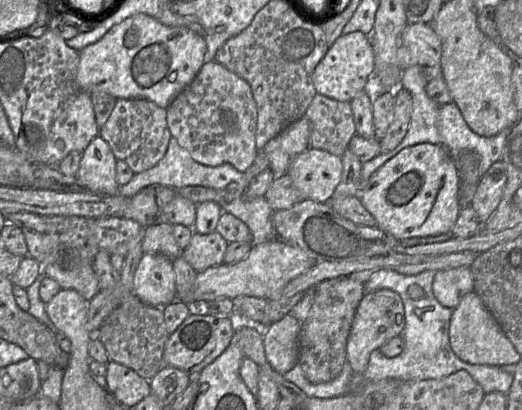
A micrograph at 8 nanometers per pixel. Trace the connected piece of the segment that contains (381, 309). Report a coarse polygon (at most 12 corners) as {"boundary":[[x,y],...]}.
{"boundary":[[365,293],[349,332],[347,360],[363,373],[370,354],[405,328],[401,296]]}

